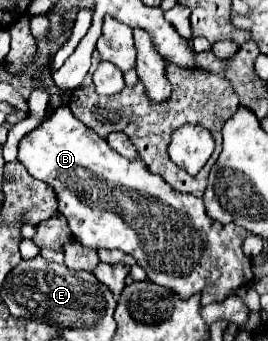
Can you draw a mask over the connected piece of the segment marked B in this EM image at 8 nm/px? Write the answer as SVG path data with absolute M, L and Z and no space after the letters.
M58 107L50 119L40 123L34 131L24 135L18 149L18 161L26 171L44 183L48 183L58 197L58 211L68 219L68 225L78 243L90 249L120 249L134 257L134 261L146 271L148 279L156 285L168 287L188 299L194 293L202 293L202 305L224 301L238 287L246 283L244 269L250 267L250 259L242 251L242 243L248 235L238 225L222 225L206 215L200 197L174 191L160 175L152 175L146 163L138 157L134 161L116 153L104 137L94 133L82 121L78 121L68 107Z

